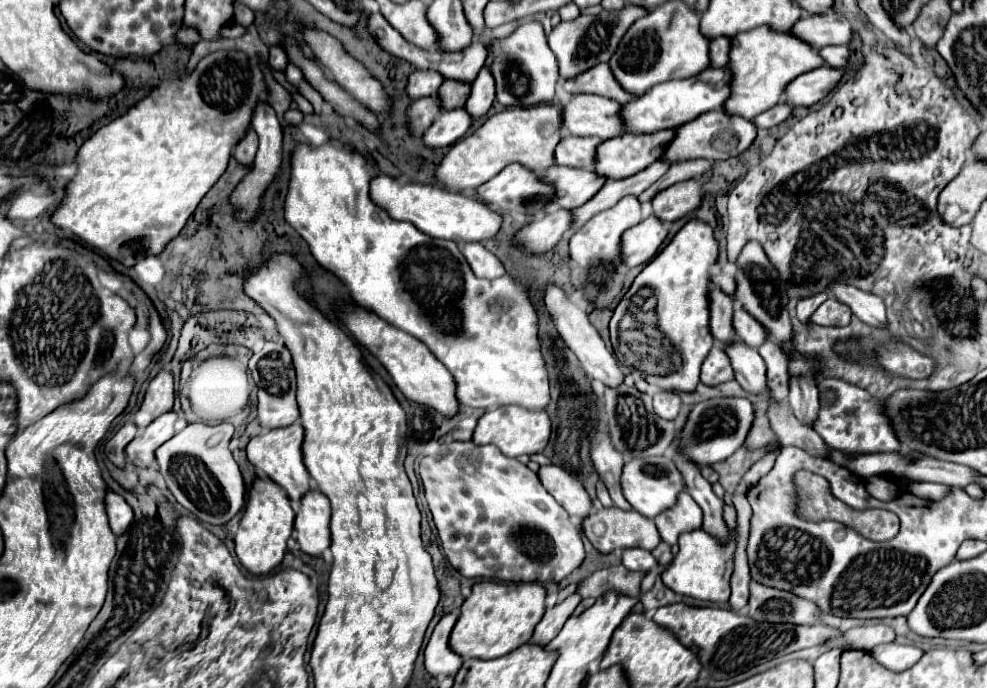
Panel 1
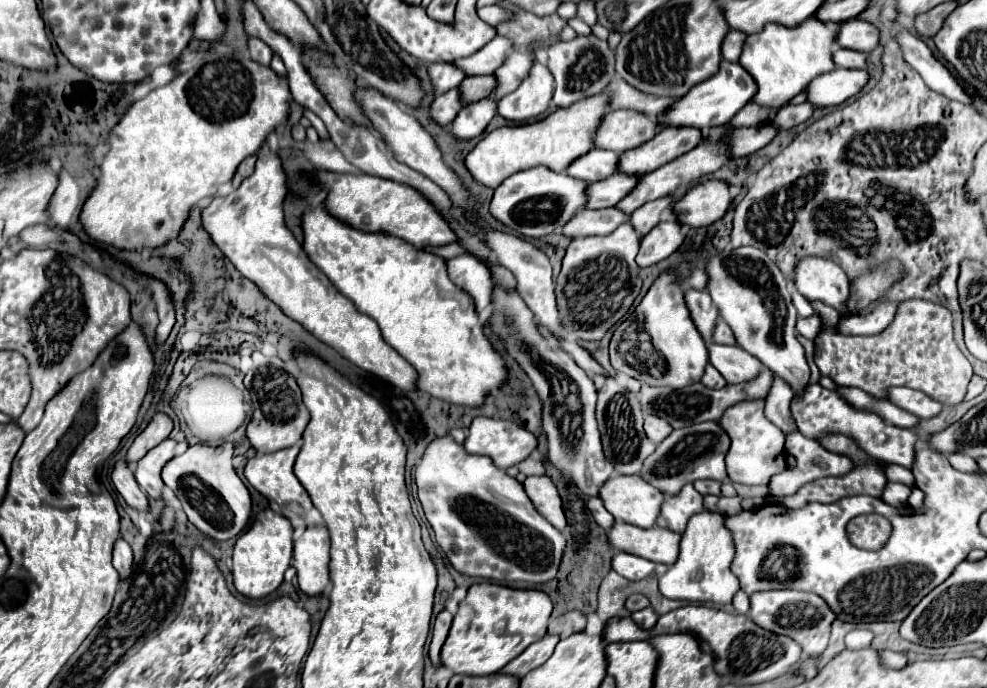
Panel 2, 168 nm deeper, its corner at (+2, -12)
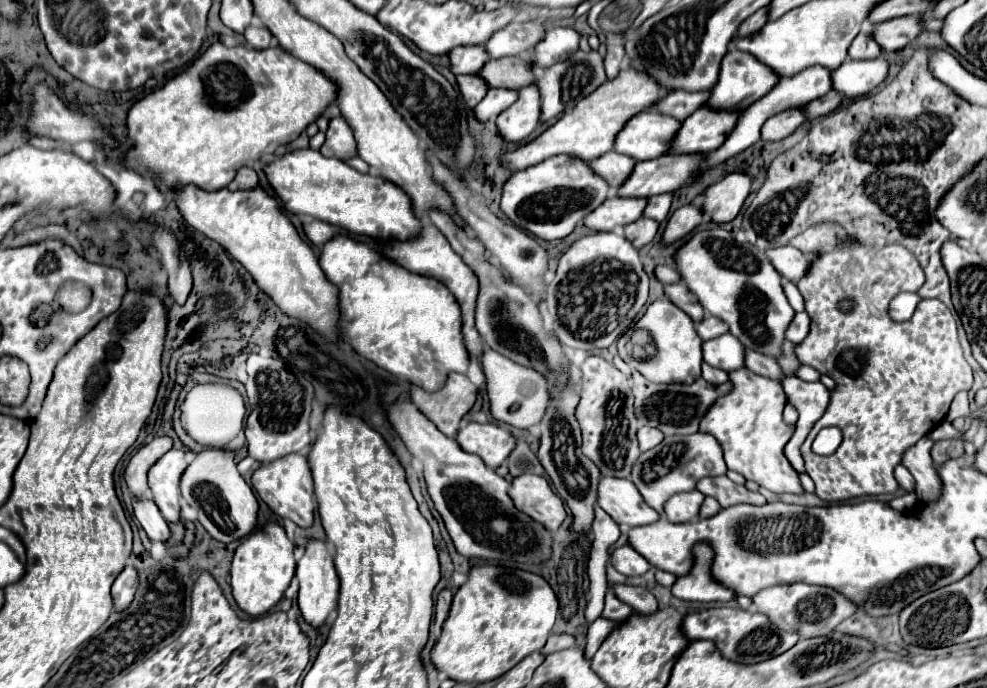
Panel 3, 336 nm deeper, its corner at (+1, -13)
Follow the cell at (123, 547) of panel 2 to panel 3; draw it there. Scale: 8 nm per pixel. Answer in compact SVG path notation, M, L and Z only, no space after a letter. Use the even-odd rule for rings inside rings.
M128 564L118 574L118 578L114 580L114 586L112 586L112 598L114 598L116 610L124 610L132 602L136 586L138 586L138 570Z

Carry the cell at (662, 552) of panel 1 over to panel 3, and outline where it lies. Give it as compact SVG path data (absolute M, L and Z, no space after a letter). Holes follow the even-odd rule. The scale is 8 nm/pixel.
M606 592L606 606L602 616L610 618L610 620L618 620L624 622L626 618L630 618L634 614L634 608L630 608L628 604L624 604L622 600L618 600L618 596L614 592Z

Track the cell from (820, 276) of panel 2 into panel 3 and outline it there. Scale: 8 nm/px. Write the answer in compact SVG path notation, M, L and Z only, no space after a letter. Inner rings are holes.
M786 246L786 248L774 248L774 252L768 252L770 262L774 264L774 268L790 282L798 282L802 280L812 264L812 258L804 252L800 252L798 248Z

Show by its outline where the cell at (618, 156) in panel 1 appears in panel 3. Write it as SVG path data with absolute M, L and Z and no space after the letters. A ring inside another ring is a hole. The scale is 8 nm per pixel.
M706 106L698 108L690 114L674 140L670 142L668 154L702 154L710 152L710 148L718 148L722 144L722 136L730 132L730 124L734 124L736 112L710 112Z

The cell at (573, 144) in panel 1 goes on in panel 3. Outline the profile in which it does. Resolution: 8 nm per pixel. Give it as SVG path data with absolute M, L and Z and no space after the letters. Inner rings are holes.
M610 150L604 156L592 160L588 166L596 176L604 178L606 184L618 188L618 184L622 184L622 180L630 174L630 168L634 168L634 164L636 164L634 158Z

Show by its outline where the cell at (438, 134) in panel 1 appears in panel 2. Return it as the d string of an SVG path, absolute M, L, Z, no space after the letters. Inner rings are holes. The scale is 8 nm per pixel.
M485 97L477 103L465 105L457 119L451 123L451 131L457 139L473 139L485 131L497 109L497 99Z

